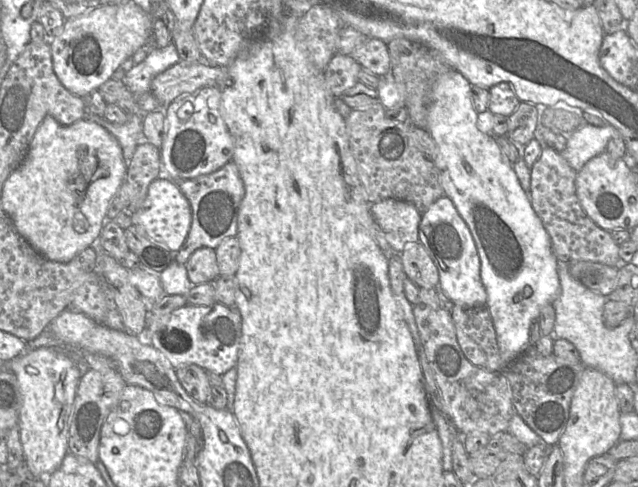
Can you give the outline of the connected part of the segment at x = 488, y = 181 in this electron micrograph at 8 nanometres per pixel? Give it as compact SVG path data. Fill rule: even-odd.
M454 69L439 76L431 90L425 129L436 143L436 156L430 159L439 171L444 195L453 202L476 244L481 264L481 281L487 295L486 306L492 317L502 363L509 366L532 349L531 324L538 320L541 309L547 304L553 304L560 294L559 260L553 252L549 234L532 207L529 195L521 187L513 164L502 156L496 138L479 130L471 87L472 84Z

